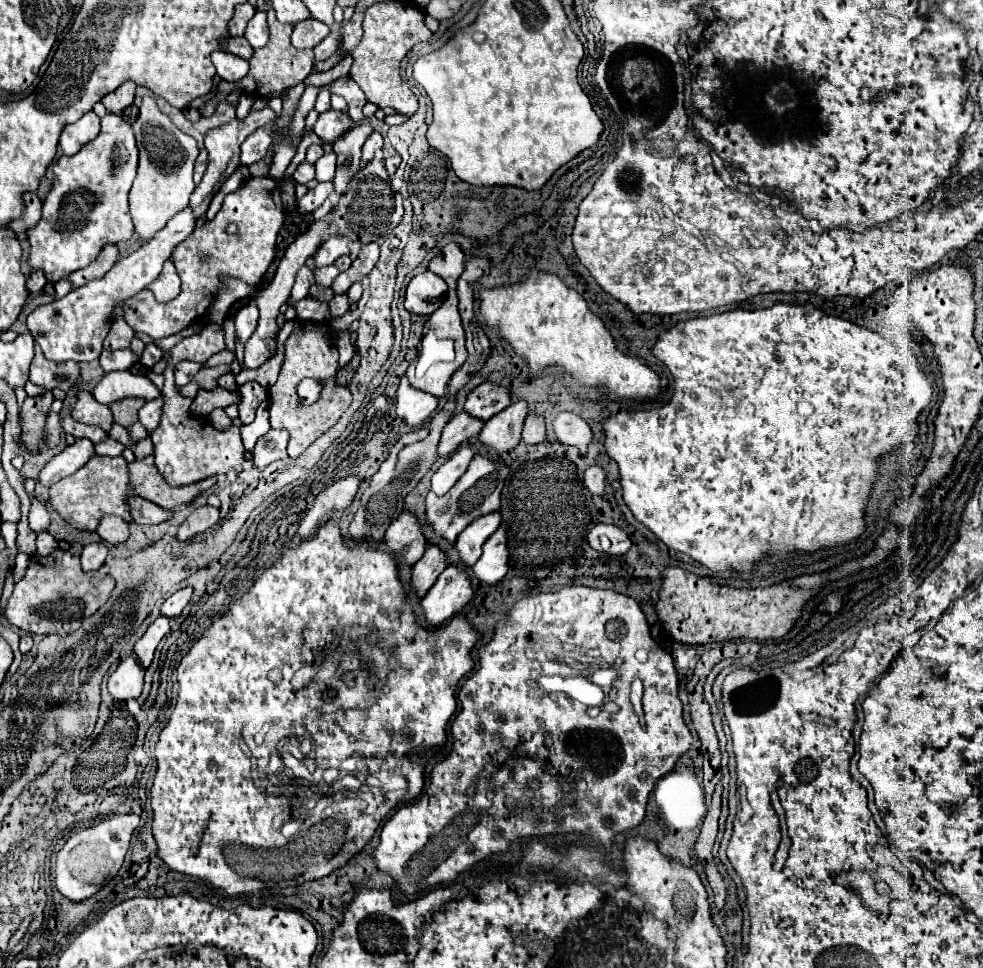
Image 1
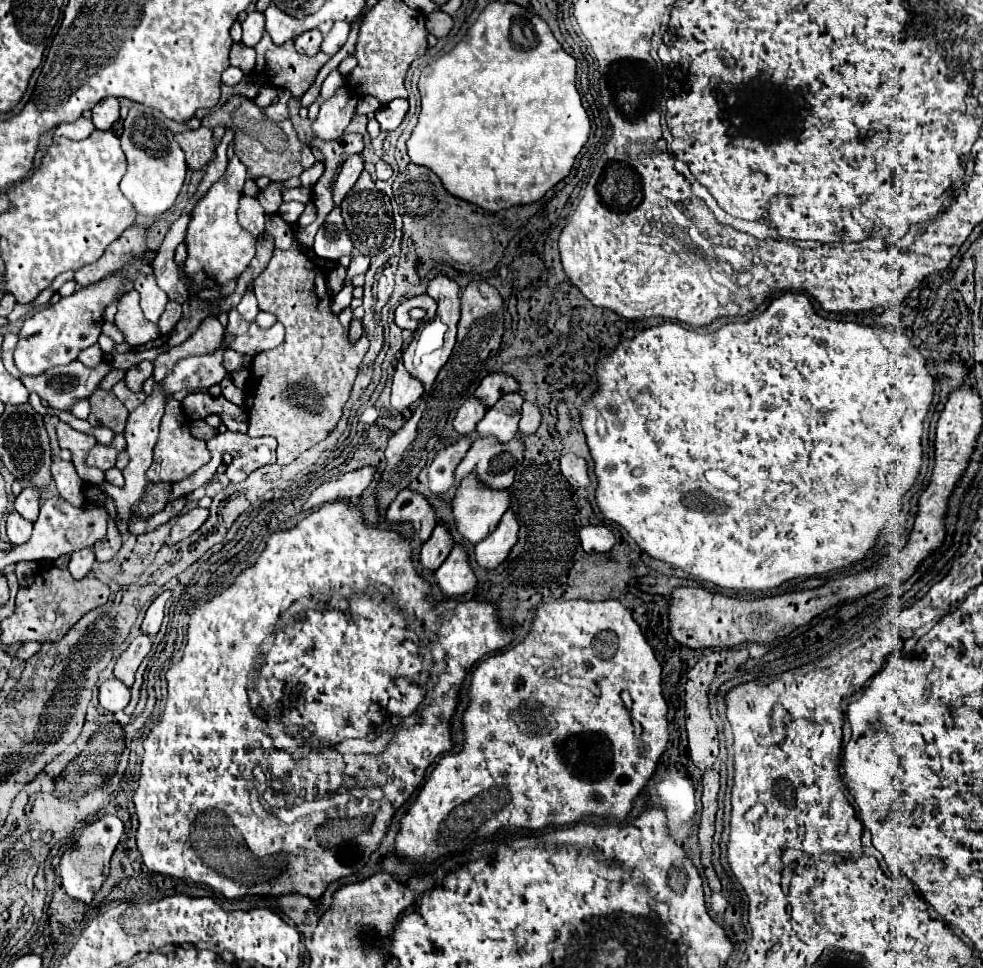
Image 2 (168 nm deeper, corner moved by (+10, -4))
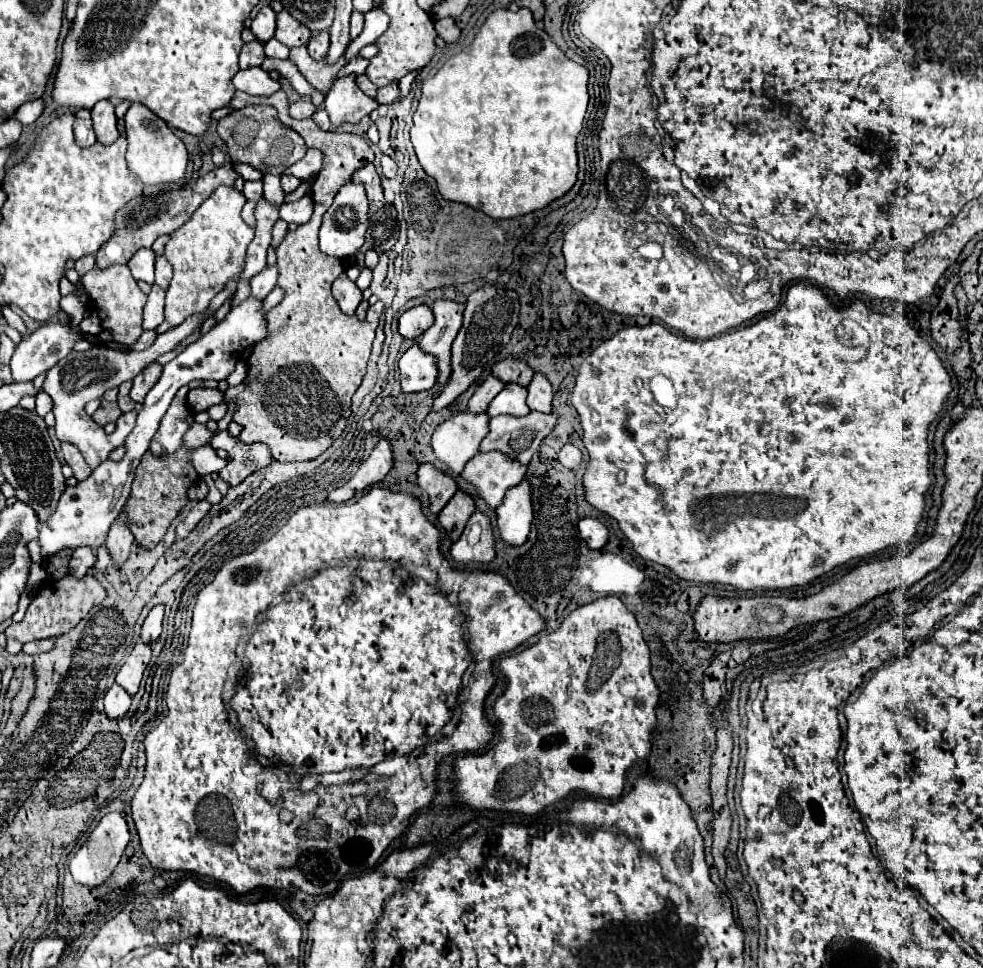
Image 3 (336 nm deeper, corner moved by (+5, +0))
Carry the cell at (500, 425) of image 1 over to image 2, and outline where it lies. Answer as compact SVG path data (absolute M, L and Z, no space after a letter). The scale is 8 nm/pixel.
M516 392L504 394L488 412L486 416L478 422L476 432L480 436L496 436L502 442L508 442L514 438L520 422L520 412L522 412L522 402L524 398Z

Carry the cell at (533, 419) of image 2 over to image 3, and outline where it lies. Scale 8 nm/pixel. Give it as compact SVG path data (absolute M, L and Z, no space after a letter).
M535 374L531 384L527 386L529 396L527 396L527 406L535 412L545 412L549 414L551 408L551 400L553 400L553 390L549 380L543 374Z

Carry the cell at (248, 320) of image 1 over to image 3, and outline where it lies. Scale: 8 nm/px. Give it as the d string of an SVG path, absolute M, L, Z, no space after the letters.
M275 266L261 270L261 272L251 280L251 296L263 300L263 298L275 288L275 282L277 282L277 268L275 268Z

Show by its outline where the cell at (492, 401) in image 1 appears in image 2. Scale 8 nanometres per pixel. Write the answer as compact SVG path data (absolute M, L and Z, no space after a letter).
M496 372L496 374L488 374L476 388L476 398L480 398L488 408L494 406L506 392L516 392L518 390L518 382L504 374L504 372Z

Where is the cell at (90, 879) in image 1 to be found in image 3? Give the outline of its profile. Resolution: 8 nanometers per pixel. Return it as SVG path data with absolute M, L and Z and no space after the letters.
M119 812L105 814L99 820L99 824L95 826L95 830L91 832L91 836L87 838L87 842L75 852L75 856L69 862L69 870L71 870L71 876L75 878L75 882L79 882L83 886L91 886L91 888L103 884L111 876L113 868L117 866L127 842L129 842L129 830L127 830L123 816Z

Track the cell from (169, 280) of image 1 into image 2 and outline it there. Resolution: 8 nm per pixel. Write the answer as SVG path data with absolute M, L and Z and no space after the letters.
M136 274L134 278L134 288L140 294L140 306L142 312L146 316L146 320L150 322L158 322L160 314L164 312L164 306L168 302L166 294L158 288L158 284L154 282L154 276L144 276L144 274Z

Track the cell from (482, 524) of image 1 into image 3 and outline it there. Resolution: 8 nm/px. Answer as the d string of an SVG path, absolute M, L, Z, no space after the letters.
M487 452L477 454L467 462L461 478L467 484L473 484L475 492L495 510L503 502L507 490L523 480L525 472L527 468L519 462L513 462L499 452Z

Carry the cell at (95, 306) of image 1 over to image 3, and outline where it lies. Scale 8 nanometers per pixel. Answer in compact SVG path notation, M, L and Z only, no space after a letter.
M45 322L43 326L39 326L35 332L31 332L25 340L21 340L21 344L15 348L15 354L9 362L11 366L11 374L17 382L31 382L35 380L39 374L47 372L49 368L53 368L59 360L63 360L75 346L75 342L79 342L83 338L83 330L77 326L73 328L71 322Z

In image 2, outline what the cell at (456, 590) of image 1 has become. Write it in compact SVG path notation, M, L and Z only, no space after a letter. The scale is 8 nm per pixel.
M454 546L444 564L436 570L436 580L446 596L460 596L478 584L478 578L470 566L466 546Z

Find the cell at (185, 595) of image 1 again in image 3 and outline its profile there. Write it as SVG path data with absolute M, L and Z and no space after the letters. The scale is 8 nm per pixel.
M157 604L155 608L151 608L149 616L145 618L143 622L143 628L141 628L141 640L143 642L155 642L161 634L161 620L163 620L163 604Z

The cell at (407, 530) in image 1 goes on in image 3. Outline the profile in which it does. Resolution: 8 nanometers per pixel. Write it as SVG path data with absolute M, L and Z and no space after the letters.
M421 464L417 470L417 486L423 490L429 498L429 510L431 514L439 514L443 506L455 496L457 484L451 476L441 474L431 464Z

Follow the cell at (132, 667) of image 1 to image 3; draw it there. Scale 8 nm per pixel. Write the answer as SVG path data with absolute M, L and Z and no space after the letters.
M113 684L105 694L105 714L109 718L123 718L131 706L131 696L119 684Z

